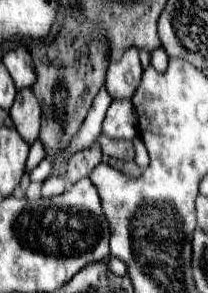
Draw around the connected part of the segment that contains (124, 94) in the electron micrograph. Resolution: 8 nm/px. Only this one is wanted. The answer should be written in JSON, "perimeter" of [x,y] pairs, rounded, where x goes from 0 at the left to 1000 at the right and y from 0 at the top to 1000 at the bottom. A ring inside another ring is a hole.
{"perimeter":[[[625,160],[596,174],[577,208],[529,215],[510,256],[510,311],[538,338],[635,338],[683,270],[683,249],[692,235],[663,195],[663,167]]]}

